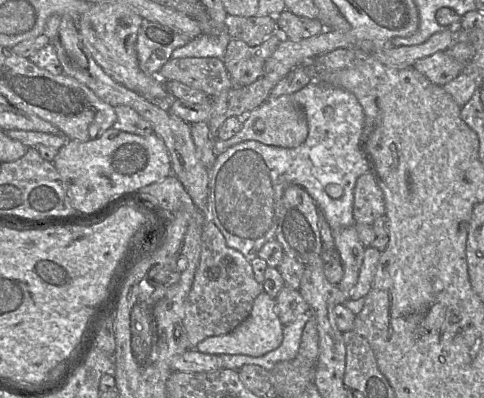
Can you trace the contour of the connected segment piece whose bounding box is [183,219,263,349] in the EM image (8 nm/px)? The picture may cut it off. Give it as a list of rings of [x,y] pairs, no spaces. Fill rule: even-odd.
[[[206,219],[201,234],[201,251],[194,281],[185,300],[185,317],[183,320],[191,349],[204,339],[230,333],[249,315],[256,297],[263,292],[263,284],[258,283],[253,275],[251,263],[244,255],[229,247],[226,240],[211,219]]]

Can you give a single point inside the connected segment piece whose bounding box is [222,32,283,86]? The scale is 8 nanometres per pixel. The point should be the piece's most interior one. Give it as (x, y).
(245, 64)

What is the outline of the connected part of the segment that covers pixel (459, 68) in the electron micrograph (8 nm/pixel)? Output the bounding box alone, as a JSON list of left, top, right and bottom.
[413,51,466,86]

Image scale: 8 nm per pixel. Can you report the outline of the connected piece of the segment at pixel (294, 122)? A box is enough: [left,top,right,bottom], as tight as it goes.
[214,94,308,156]

